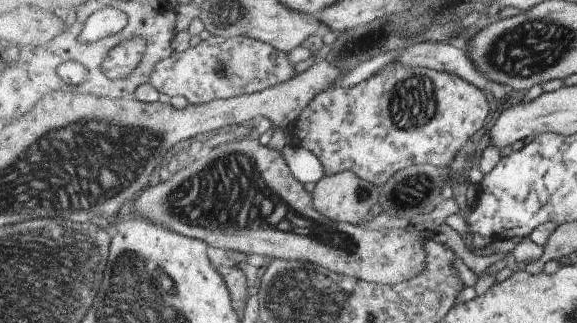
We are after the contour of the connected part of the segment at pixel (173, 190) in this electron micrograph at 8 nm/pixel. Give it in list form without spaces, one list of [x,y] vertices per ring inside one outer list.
[[[243,139],[241,141],[225,142],[215,148],[213,148],[208,155],[200,157],[198,160],[190,160],[187,165],[180,167],[179,170],[172,174],[165,182],[160,182],[154,187],[148,186],[137,199],[127,204],[123,212],[136,211],[136,215],[140,217],[152,217],[152,221],[156,221],[158,225],[168,225],[168,229],[176,231],[176,233],[184,233],[192,239],[200,239],[200,241],[206,241],[211,247],[222,248],[225,250],[232,250],[237,252],[243,252],[245,254],[259,254],[266,257],[272,257],[273,259],[282,258],[291,261],[312,262],[313,264],[323,266],[324,269],[334,271],[338,274],[348,275],[366,281],[368,285],[372,283],[383,285],[398,285],[412,279],[416,279],[420,273],[424,273],[424,269],[428,267],[428,249],[424,249],[424,241],[426,241],[429,232],[414,231],[414,229],[407,227],[396,229],[374,229],[374,227],[368,227],[366,222],[359,226],[346,223],[336,223],[326,219],[313,203],[312,194],[306,191],[306,187],[294,175],[284,155],[281,151],[276,151],[270,145],[262,145],[258,139]]]

